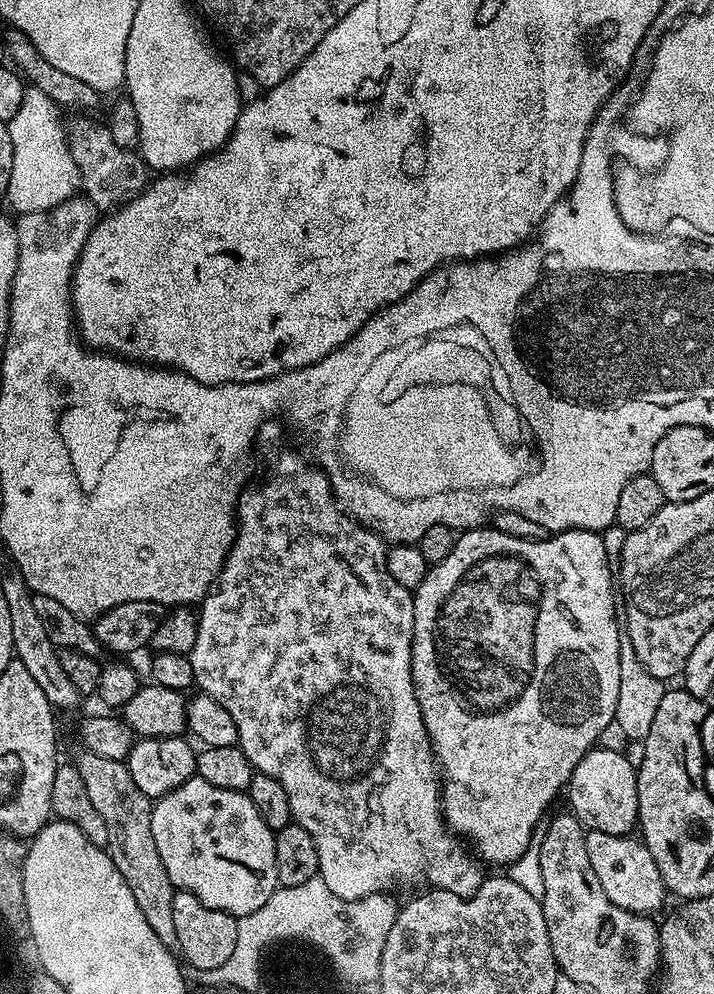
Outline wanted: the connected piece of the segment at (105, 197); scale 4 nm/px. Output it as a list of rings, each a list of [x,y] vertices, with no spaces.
[[[103,123],[91,128],[84,124],[81,128],[71,129],[68,149],[72,152],[74,166],[78,166],[80,188],[90,203],[101,213],[107,214],[140,195],[150,183],[150,169],[144,157],[120,148]]]

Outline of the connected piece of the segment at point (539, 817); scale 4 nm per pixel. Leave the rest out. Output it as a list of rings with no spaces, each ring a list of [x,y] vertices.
[[[491,526],[469,528],[457,535],[451,554],[442,558],[442,562],[431,565],[426,578],[414,590],[412,681],[428,737],[432,739],[432,753],[436,756],[442,777],[444,819],[449,829],[467,841],[475,855],[489,865],[510,866],[515,860],[522,858],[522,854],[530,846],[535,828],[545,819],[544,811],[547,810],[548,803],[559,792],[561,795],[572,776],[574,766],[578,766],[584,755],[592,751],[606,724],[616,719],[622,624],[618,619],[618,596],[614,591],[614,568],[613,565],[612,568],[608,565],[608,548],[604,545],[604,538],[599,532],[587,532],[581,528],[550,534],[545,540],[514,538]]]

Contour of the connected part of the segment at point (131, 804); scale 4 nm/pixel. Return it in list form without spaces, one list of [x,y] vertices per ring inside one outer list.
[[[81,751],[79,755],[80,760],[77,759],[75,765],[80,772],[82,786],[86,786],[86,794],[90,794],[94,810],[98,810],[98,814],[102,814],[102,822],[106,822],[108,857],[114,866],[118,866],[118,874],[126,878],[126,886],[130,886],[130,894],[134,894],[134,902],[138,902],[150,930],[158,934],[163,944],[175,945],[174,894],[177,889],[170,882],[170,874],[166,874],[166,866],[162,866],[162,858],[158,858],[158,846],[154,846],[154,834],[150,830],[153,801],[134,786],[130,770],[122,766],[121,761],[98,758],[93,752]]]

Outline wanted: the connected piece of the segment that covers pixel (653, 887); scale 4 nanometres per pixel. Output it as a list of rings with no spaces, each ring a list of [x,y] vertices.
[[[588,830],[584,833],[584,849],[601,890],[614,906],[641,914],[656,914],[666,897],[664,879],[643,839],[632,839],[631,835],[615,836]]]

